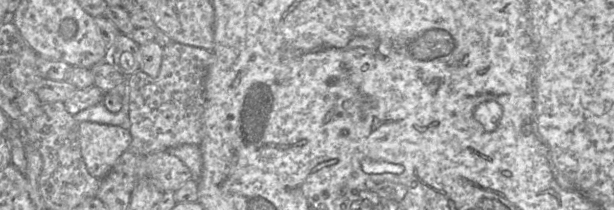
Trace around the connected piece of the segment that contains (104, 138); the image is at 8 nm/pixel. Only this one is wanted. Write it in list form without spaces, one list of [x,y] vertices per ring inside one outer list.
[[[88,121],[78,123],[78,138],[86,168],[91,176],[99,180],[128,151],[132,140],[127,129]]]

